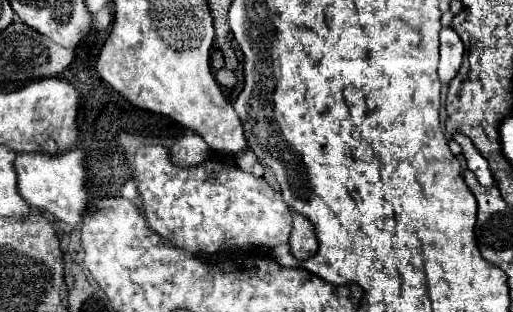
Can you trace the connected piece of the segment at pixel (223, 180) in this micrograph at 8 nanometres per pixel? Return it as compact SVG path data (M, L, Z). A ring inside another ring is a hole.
M141 146L135 152L133 162L133 180L143 198L143 210L149 226L163 242L177 250L185 250L189 254L205 254L213 256L219 252L233 250L249 250L249 248L267 248L289 244L289 236L293 230L293 214L287 202L281 196L281 190L271 188L265 178L253 176L229 162L229 154L211 152L209 158L197 166L181 168L171 162L169 148L165 146Z

